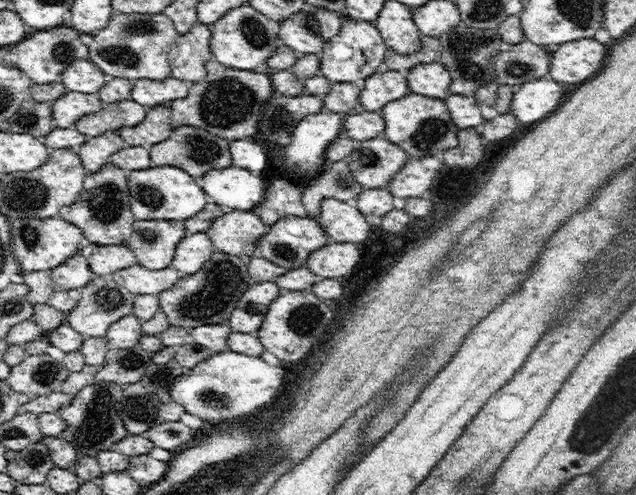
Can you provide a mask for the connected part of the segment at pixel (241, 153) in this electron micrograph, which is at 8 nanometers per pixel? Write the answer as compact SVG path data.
M242 138L229 142L229 144L229 152L231 153L233 166L246 169L255 176L264 173L262 169L264 169L264 165L266 165L268 159L266 159L264 147L260 143Z

